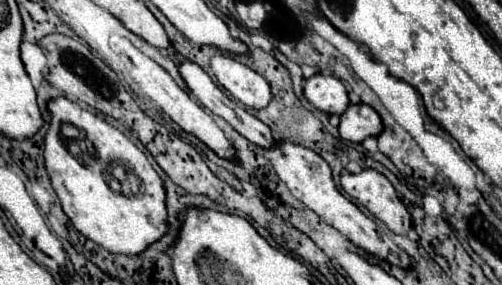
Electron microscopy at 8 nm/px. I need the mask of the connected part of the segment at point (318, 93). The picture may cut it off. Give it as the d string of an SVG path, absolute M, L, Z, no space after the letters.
M321 72L305 80L305 98L321 112L341 116L349 108L347 88L333 74Z

